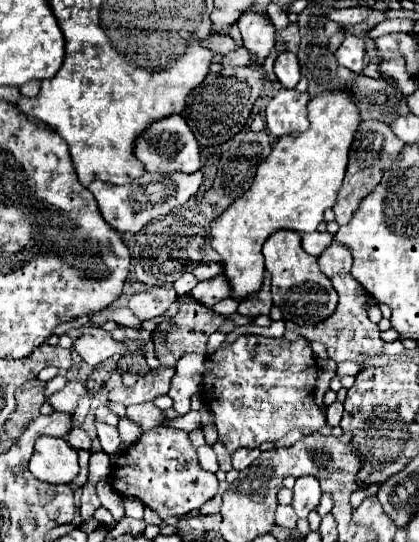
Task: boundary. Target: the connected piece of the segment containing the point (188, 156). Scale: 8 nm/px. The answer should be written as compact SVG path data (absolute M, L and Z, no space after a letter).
M169 116L167 120L159 120L155 124L151 124L151 128L147 128L147 132L143 132L143 136L135 142L135 154L139 154L139 160L143 160L147 172L159 172L159 174L167 174L167 172L197 172L201 168L201 148L191 132L191 128L187 128L187 122L183 116Z

